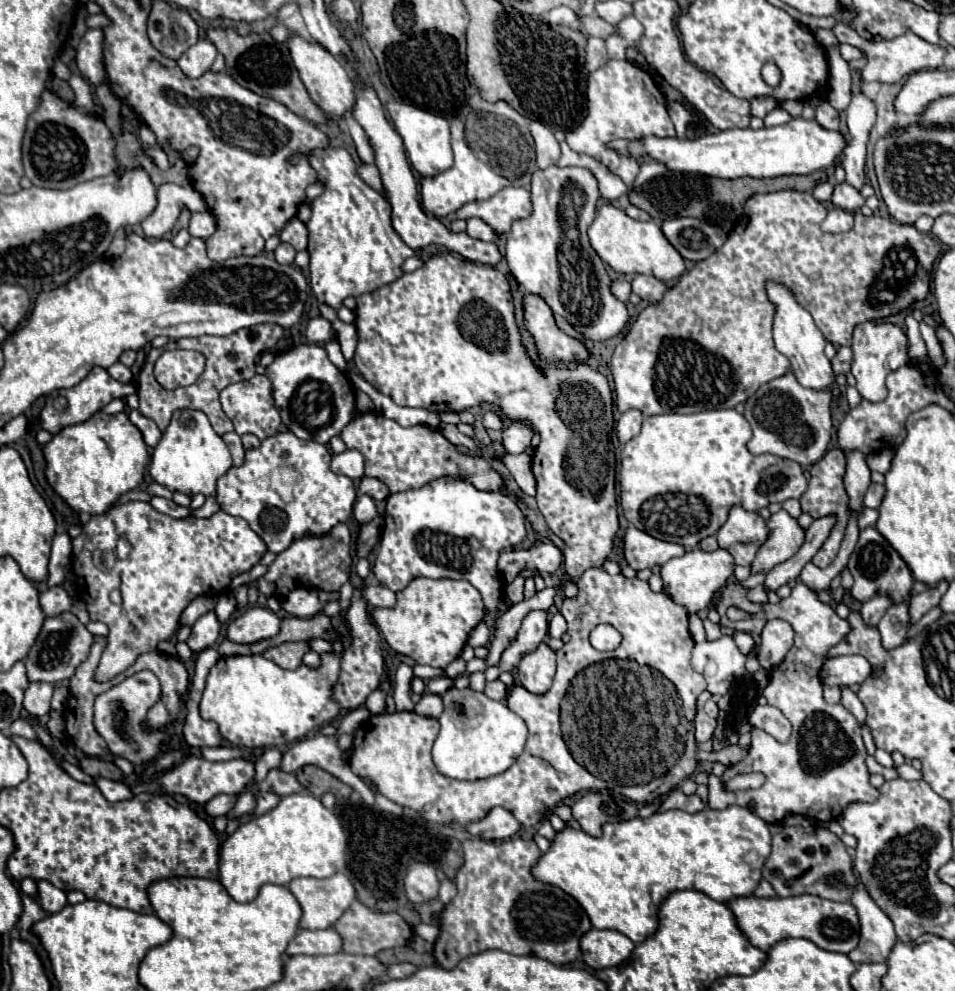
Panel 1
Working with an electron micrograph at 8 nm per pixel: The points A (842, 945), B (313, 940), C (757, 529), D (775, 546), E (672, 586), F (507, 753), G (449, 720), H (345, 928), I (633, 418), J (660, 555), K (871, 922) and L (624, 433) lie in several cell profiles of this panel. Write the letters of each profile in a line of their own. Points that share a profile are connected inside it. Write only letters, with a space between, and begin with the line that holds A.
A
B
C
D
E
F G
H
I L
J
K

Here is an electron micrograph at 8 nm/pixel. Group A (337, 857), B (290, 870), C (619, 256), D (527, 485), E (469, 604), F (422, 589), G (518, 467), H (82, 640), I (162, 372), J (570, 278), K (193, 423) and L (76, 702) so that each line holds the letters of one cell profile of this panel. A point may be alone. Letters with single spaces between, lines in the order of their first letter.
A B
C
D G
E F
H
I
J
K
L

